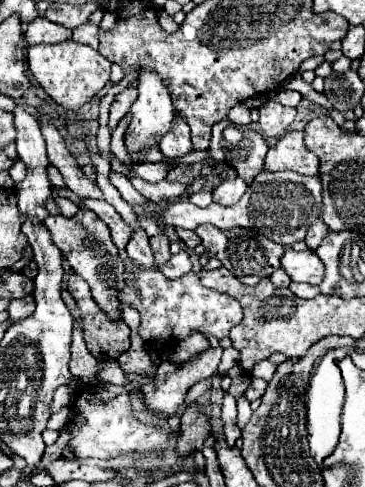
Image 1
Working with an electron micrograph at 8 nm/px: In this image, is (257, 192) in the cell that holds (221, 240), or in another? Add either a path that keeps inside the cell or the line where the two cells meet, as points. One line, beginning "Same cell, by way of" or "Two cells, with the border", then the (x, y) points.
Two cells, with the border (195, 230), (196, 227), (205, 224), (213, 225), (221, 230), (233, 228), (253, 229), (269, 237), (272, 241), (285, 245), (287, 248)

